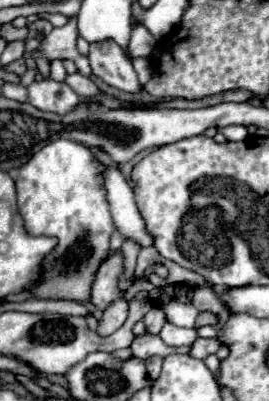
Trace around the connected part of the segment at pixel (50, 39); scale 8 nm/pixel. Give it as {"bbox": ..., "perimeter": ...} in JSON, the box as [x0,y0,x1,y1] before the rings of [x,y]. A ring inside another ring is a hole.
{"bbox":[33,16,93,78],"perimeter":[[[71,16],[69,22],[63,28],[53,28],[51,34],[47,34],[43,38],[41,50],[33,52],[33,58],[37,62],[39,74],[43,78],[49,78],[49,60],[63,57],[73,60],[83,76],[91,76],[93,74],[87,56],[81,55],[77,50],[77,46],[75,46],[77,36],[79,36],[77,20],[75,20],[75,16]]]}

